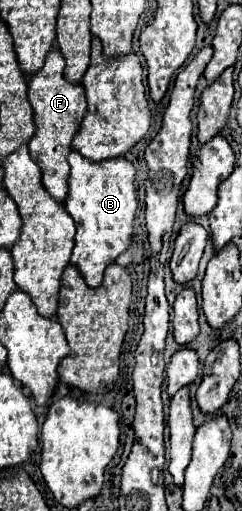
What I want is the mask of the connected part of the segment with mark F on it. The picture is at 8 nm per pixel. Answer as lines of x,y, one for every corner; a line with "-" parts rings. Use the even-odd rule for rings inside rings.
51,48
45,64
29,78
29,102
33,106
33,120
35,120
35,134
29,140
29,154
37,162
43,172
43,186
57,202
63,202
67,196
67,180
69,180
69,164
67,154
71,148
71,140
79,130
81,118
87,112
85,90
81,84
73,84
63,74
65,58
57,48

